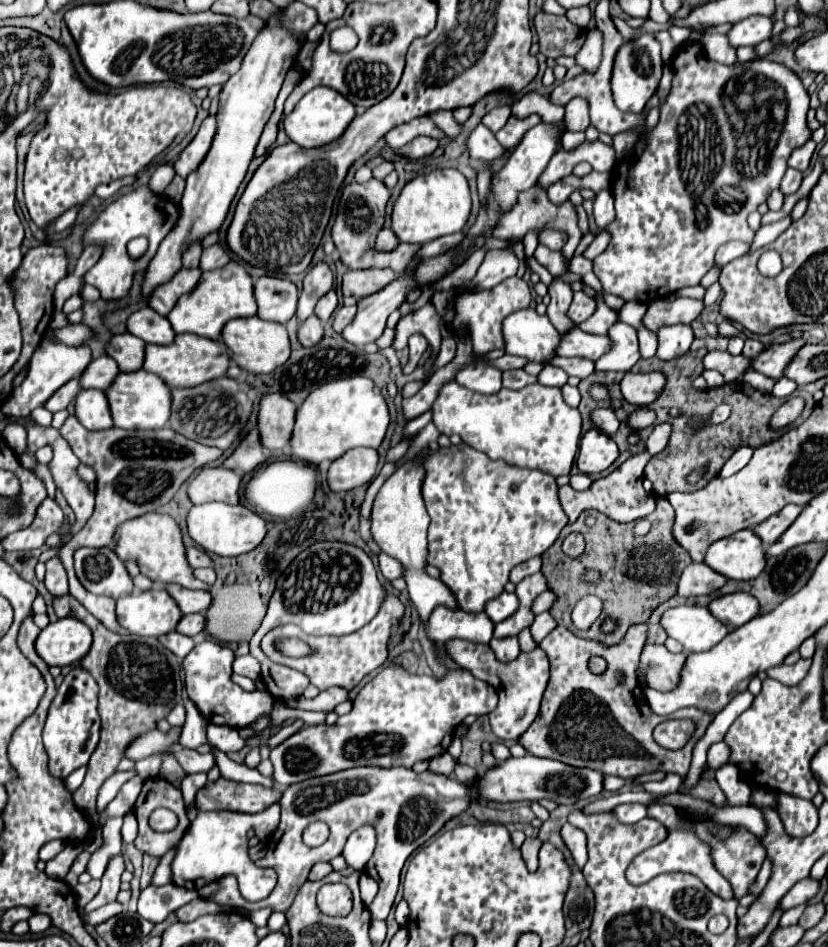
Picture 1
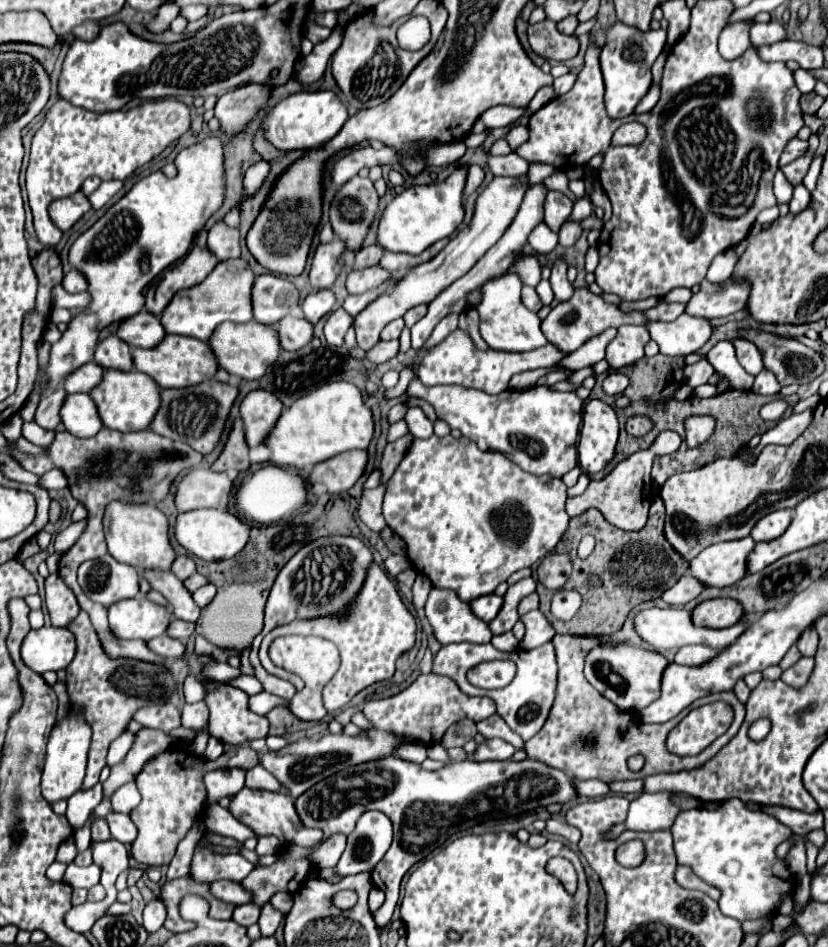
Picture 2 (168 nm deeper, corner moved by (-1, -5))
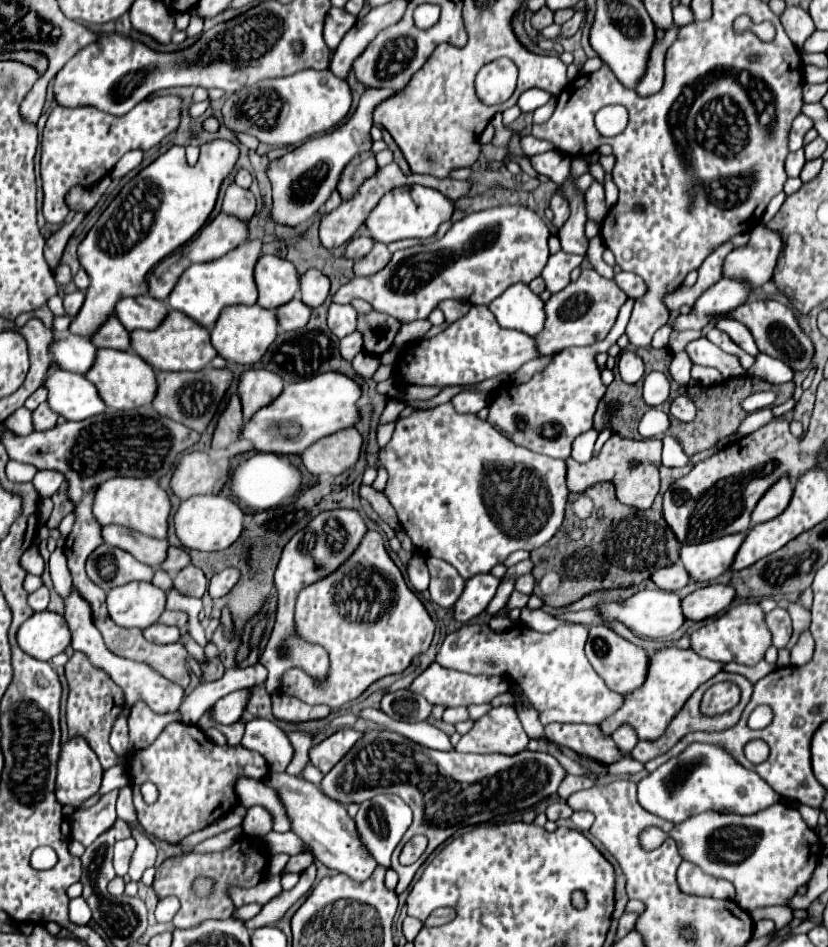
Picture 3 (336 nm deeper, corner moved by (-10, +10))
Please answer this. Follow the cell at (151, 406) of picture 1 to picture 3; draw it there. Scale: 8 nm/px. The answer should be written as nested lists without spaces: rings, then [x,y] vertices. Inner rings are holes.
[[[98,349],[92,369],[84,375],[94,387],[98,389],[100,399],[106,403],[106,407],[112,409],[136,409],[140,405],[148,405],[154,399],[156,393],[156,373],[132,351],[118,351],[118,349]]]

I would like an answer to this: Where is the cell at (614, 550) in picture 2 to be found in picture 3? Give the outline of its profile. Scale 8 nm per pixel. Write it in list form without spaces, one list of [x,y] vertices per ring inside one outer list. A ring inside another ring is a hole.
[[[610,481],[598,483],[590,489],[586,489],[584,495],[592,497],[596,507],[604,507],[604,515],[596,517],[594,523],[590,523],[590,517],[584,521],[578,521],[578,517],[572,513],[572,507],[570,507],[578,495],[570,493],[562,529],[554,535],[552,541],[546,543],[546,547],[540,547],[538,551],[530,553],[530,559],[534,561],[532,575],[536,579],[536,585],[540,583],[540,577],[546,571],[556,571],[560,575],[560,585],[554,593],[544,595],[538,587],[534,589],[534,595],[538,595],[546,605],[550,605],[554,609],[570,605],[590,591],[610,589],[610,587],[628,587],[634,583],[642,583],[642,581],[650,579],[650,575],[654,571],[676,563],[678,551],[682,547],[680,541],[674,537],[672,529],[664,521],[662,493],[656,497],[654,505],[644,511],[622,505],[618,501],[618,497],[614,493],[614,485],[610,485]],[[572,527],[584,529],[584,537],[580,541],[570,541],[566,537],[568,531],[572,531]]]

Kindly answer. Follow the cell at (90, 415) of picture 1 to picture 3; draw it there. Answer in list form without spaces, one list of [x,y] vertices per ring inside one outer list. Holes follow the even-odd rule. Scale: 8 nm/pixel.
[[[56,369],[46,377],[44,387],[48,391],[46,403],[50,409],[68,421],[82,421],[106,411],[96,387],[84,375]]]

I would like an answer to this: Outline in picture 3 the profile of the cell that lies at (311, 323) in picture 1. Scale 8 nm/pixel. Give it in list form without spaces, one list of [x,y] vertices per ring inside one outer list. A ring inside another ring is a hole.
[[[294,297],[292,301],[288,301],[286,305],[276,309],[280,329],[284,329],[284,331],[302,329],[310,319],[310,311],[312,309],[308,305],[302,305],[302,301],[298,297]]]

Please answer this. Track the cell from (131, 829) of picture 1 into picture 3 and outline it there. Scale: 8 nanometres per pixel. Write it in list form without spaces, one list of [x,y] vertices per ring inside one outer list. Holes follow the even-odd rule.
[[[130,787],[120,789],[118,801],[116,801],[116,811],[118,811],[118,817],[120,817],[122,821],[132,821],[132,823],[136,823],[136,809],[134,809],[134,805],[132,805],[132,789],[130,789]]]

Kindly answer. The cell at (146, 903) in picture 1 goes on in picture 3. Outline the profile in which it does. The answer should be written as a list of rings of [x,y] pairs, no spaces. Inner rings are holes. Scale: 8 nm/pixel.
[[[166,897],[166,899],[160,899],[158,901],[158,907],[156,907],[156,921],[158,923],[168,923],[174,919],[174,915],[178,913],[180,909],[180,901],[176,897]]]

